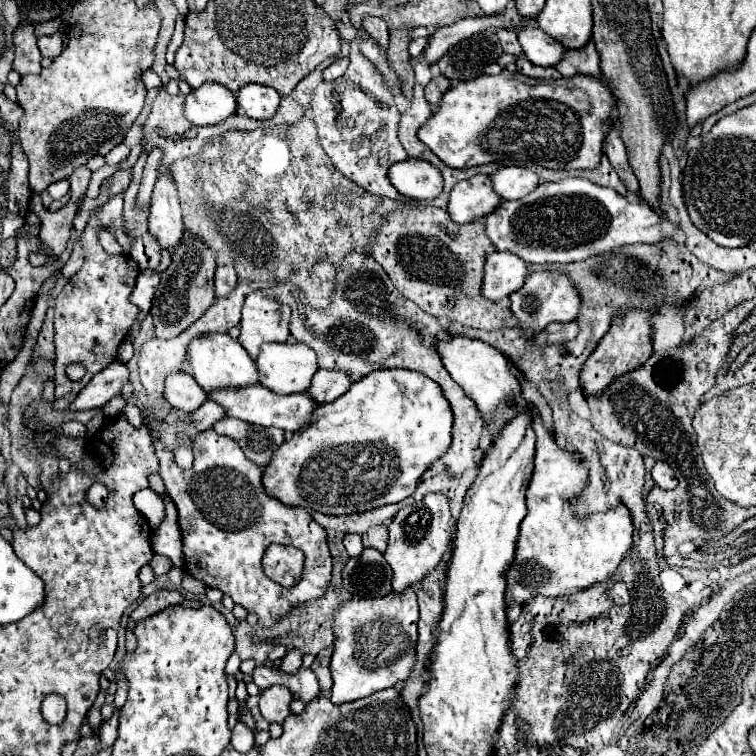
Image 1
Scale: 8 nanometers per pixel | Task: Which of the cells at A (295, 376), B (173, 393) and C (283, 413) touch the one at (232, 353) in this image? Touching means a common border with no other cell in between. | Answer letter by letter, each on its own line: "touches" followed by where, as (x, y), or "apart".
A: touches (256, 370)
B: touches (195, 381)
C: touches (231, 387)

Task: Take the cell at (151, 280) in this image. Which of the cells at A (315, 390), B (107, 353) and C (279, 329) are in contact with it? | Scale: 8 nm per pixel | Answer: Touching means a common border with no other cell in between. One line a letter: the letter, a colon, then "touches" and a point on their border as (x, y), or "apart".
A: apart
B: touches (131, 291)
C: apart

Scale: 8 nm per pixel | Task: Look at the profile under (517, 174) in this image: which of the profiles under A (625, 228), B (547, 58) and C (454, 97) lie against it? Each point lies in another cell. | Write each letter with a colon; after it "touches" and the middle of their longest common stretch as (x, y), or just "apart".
A: touches (522, 196)
B: apart
C: touches (516, 164)

